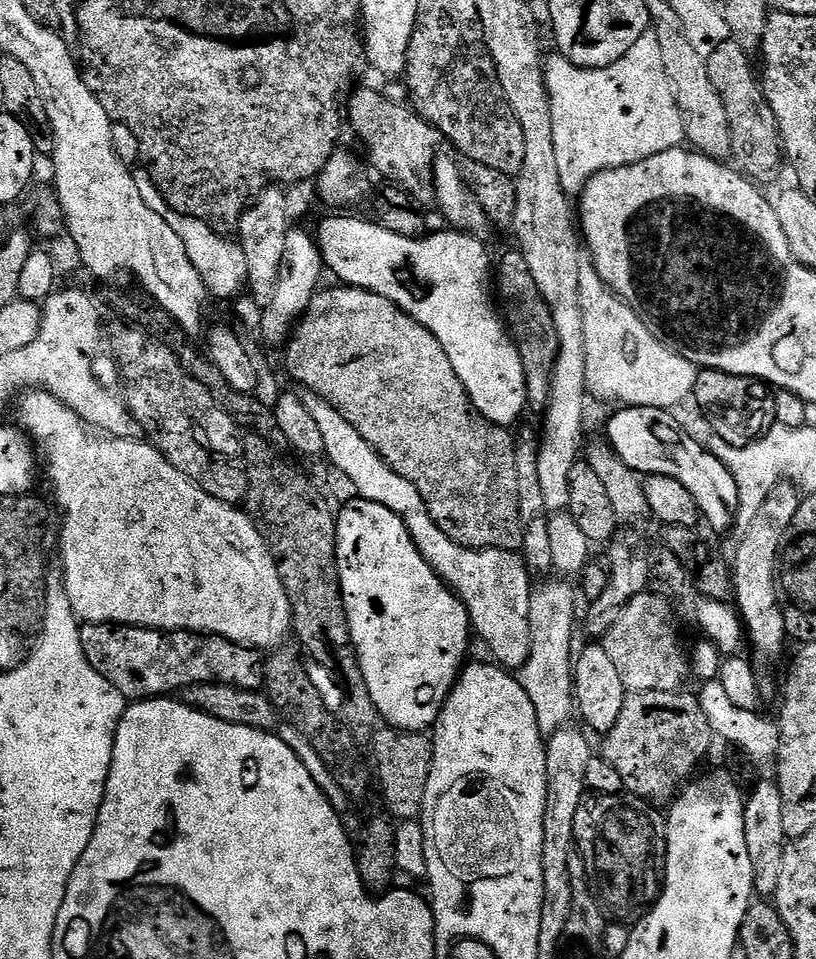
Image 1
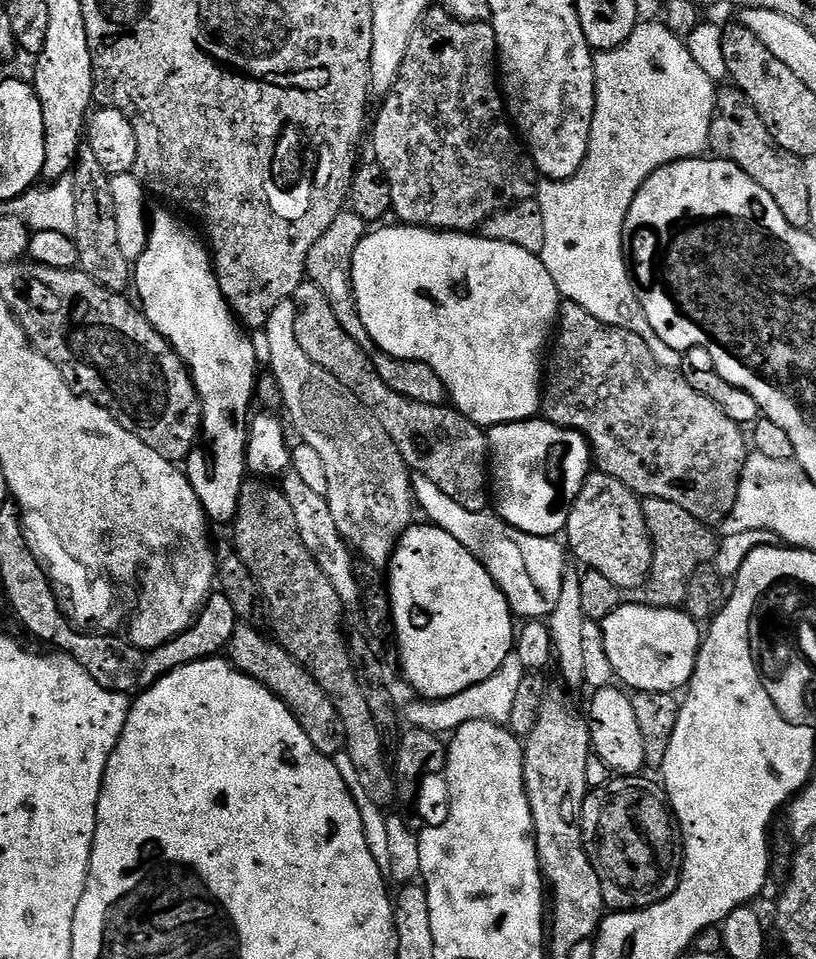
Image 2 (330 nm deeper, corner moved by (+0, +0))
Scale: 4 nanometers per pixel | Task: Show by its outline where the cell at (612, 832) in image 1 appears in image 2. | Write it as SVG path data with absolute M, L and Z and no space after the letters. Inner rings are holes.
M637 774L635 776L620 776L613 778L608 784L601 788L593 788L584 800L582 810L582 834L584 835L584 849L594 866L594 874L598 874L598 882L602 882L602 898L605 909L612 912L635 912L642 908L648 908L652 904L661 904L680 885L680 873L684 871L684 837L681 836L679 827L674 823L672 805L668 803L668 793L664 791L659 783L647 780L647 775Z

